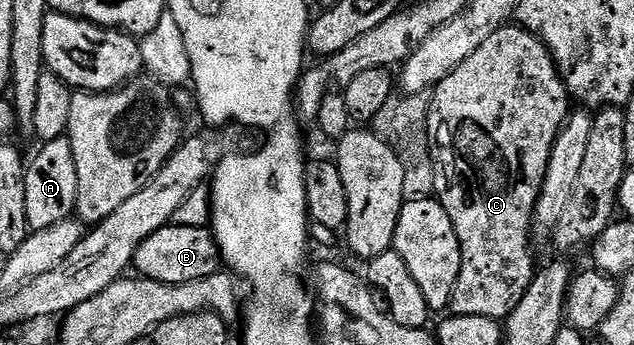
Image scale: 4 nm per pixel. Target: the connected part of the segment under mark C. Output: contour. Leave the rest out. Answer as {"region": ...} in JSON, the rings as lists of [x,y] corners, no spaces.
{"region":[[[506,24],[500,26],[451,76],[447,76],[438,86],[433,87],[429,100],[429,147],[431,148],[431,160],[435,164],[435,188],[433,189],[436,201],[451,216],[451,224],[455,228],[455,236],[459,236],[459,248],[461,249],[461,267],[459,268],[459,280],[455,280],[455,288],[451,299],[453,314],[463,316],[487,316],[504,320],[510,312],[523,300],[527,288],[531,284],[535,273],[533,266],[533,250],[529,247],[529,237],[535,234],[533,213],[535,204],[539,200],[539,192],[543,188],[543,176],[547,176],[547,160],[551,160],[551,148],[559,136],[559,132],[565,127],[565,121],[571,113],[571,95],[569,89],[563,84],[561,74],[557,70],[555,60],[546,46],[536,38],[529,30],[520,24]]]}

